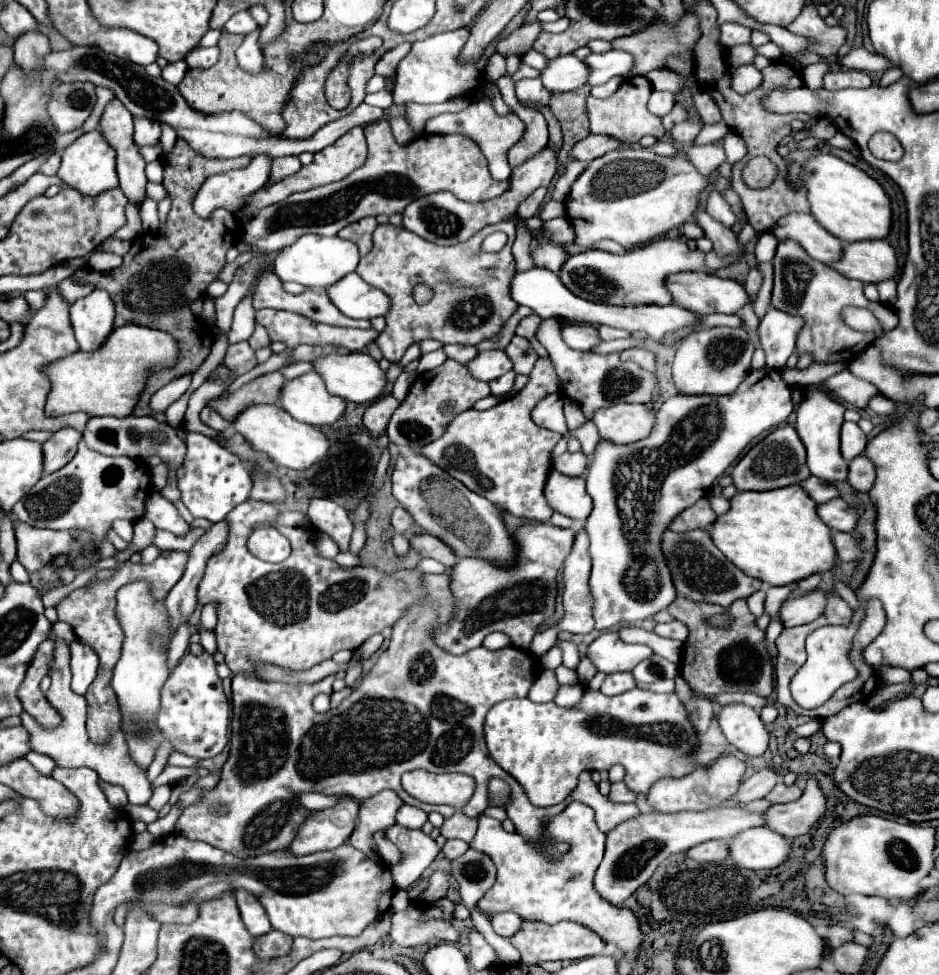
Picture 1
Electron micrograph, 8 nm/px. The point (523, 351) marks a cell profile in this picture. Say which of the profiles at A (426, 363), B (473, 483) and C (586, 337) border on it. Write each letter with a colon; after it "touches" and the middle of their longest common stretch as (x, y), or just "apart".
A: apart
B: touches (533, 366)
C: apart

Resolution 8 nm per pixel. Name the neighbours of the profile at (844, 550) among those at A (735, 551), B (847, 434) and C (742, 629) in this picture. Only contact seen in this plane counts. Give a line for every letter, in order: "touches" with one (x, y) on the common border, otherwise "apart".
A: touches (833, 545)
B: apart
C: apart

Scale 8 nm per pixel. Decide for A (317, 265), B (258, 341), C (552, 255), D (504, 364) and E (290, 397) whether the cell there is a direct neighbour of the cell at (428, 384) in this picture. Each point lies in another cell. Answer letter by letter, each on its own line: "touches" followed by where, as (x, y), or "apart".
A: apart
B: apart
C: apart
D: touches (474, 377)
E: apart

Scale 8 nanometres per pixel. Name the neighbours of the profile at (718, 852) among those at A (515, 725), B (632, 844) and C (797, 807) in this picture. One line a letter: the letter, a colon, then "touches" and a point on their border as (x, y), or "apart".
A: apart
B: touches (706, 841)
C: apart

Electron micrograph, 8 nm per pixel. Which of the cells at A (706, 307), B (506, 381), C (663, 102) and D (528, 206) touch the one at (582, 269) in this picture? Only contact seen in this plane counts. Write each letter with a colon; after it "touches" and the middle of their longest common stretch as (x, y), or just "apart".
A: touches (676, 273)
B: apart
C: apart
D: apart

